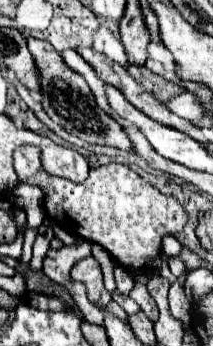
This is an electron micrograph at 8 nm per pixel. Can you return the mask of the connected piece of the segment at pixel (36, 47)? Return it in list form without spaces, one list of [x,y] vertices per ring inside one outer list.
[[[30,37],[28,47],[30,47],[30,53],[34,55],[38,71],[40,71],[44,111],[48,113],[48,117],[54,123],[62,125],[68,133],[82,137],[86,143],[110,145],[110,147],[116,147],[122,151],[134,151],[132,141],[130,141],[130,137],[126,137],[124,129],[110,115],[106,115],[102,109],[98,109],[94,95],[90,93],[90,87],[86,85],[84,77],[80,73],[74,73],[72,69],[68,69],[68,65],[62,61],[60,53],[48,41]]]

